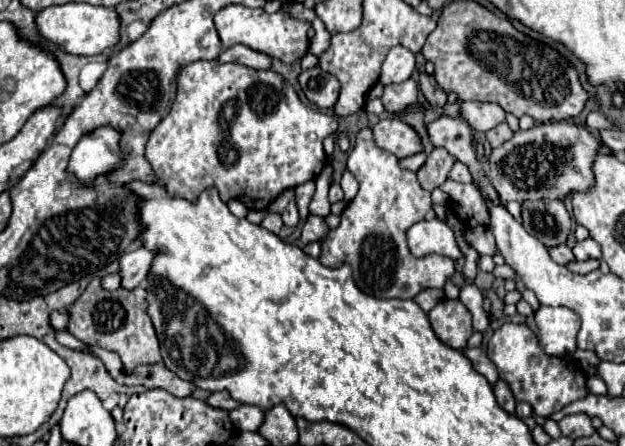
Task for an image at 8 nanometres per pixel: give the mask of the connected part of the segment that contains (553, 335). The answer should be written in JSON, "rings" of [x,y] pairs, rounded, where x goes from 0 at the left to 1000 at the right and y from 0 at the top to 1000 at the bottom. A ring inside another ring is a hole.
{"rings":[[[864,688],[858,697],[864,774],[877,796],[915,800],[922,787],[922,751],[928,711],[906,688]]]}

